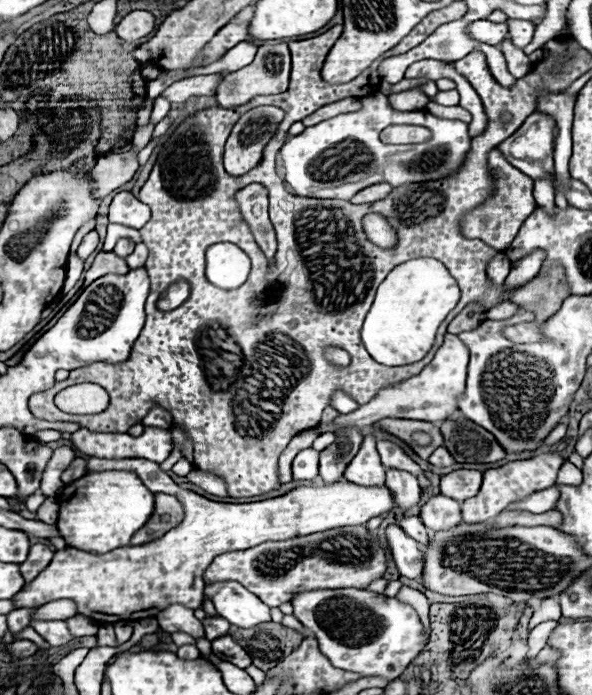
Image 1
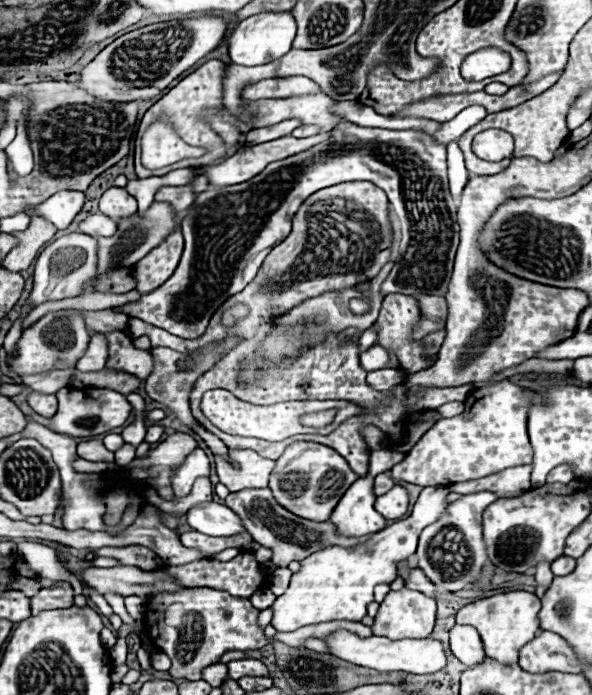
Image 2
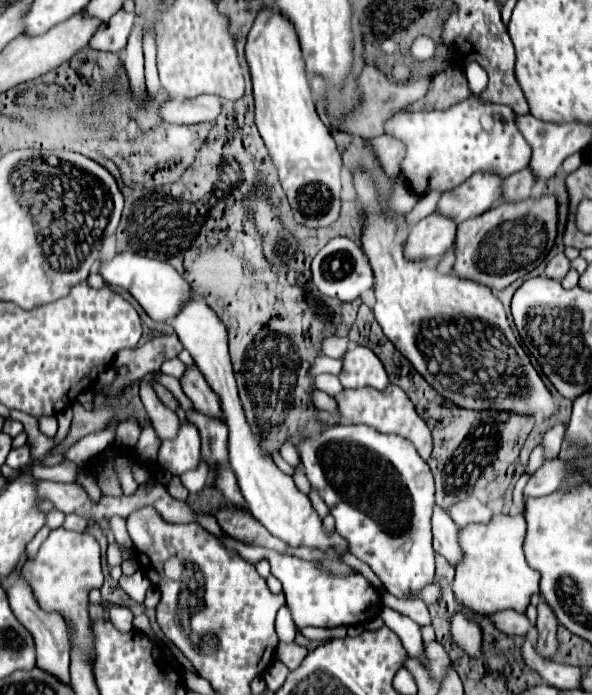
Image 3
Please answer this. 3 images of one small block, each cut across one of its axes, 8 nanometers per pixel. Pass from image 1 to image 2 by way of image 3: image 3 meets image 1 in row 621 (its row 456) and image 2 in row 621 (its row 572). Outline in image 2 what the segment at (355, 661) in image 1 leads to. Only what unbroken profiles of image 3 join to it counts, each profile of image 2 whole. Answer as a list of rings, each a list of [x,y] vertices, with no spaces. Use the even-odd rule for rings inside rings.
[[[410,588],[390,590],[374,618],[372,632],[390,640],[428,638],[434,628],[436,600]]]

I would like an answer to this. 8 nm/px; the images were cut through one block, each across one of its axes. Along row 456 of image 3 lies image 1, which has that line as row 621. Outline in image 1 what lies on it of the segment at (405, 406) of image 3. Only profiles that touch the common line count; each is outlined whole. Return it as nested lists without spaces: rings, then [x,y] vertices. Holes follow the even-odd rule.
[[[402,586],[402,590],[398,592],[396,598],[402,600],[402,602],[412,604],[414,610],[418,612],[422,624],[428,624],[428,608],[430,608],[430,602],[428,602],[428,598],[426,598],[420,590],[414,590],[414,588],[408,588],[408,586]]]

